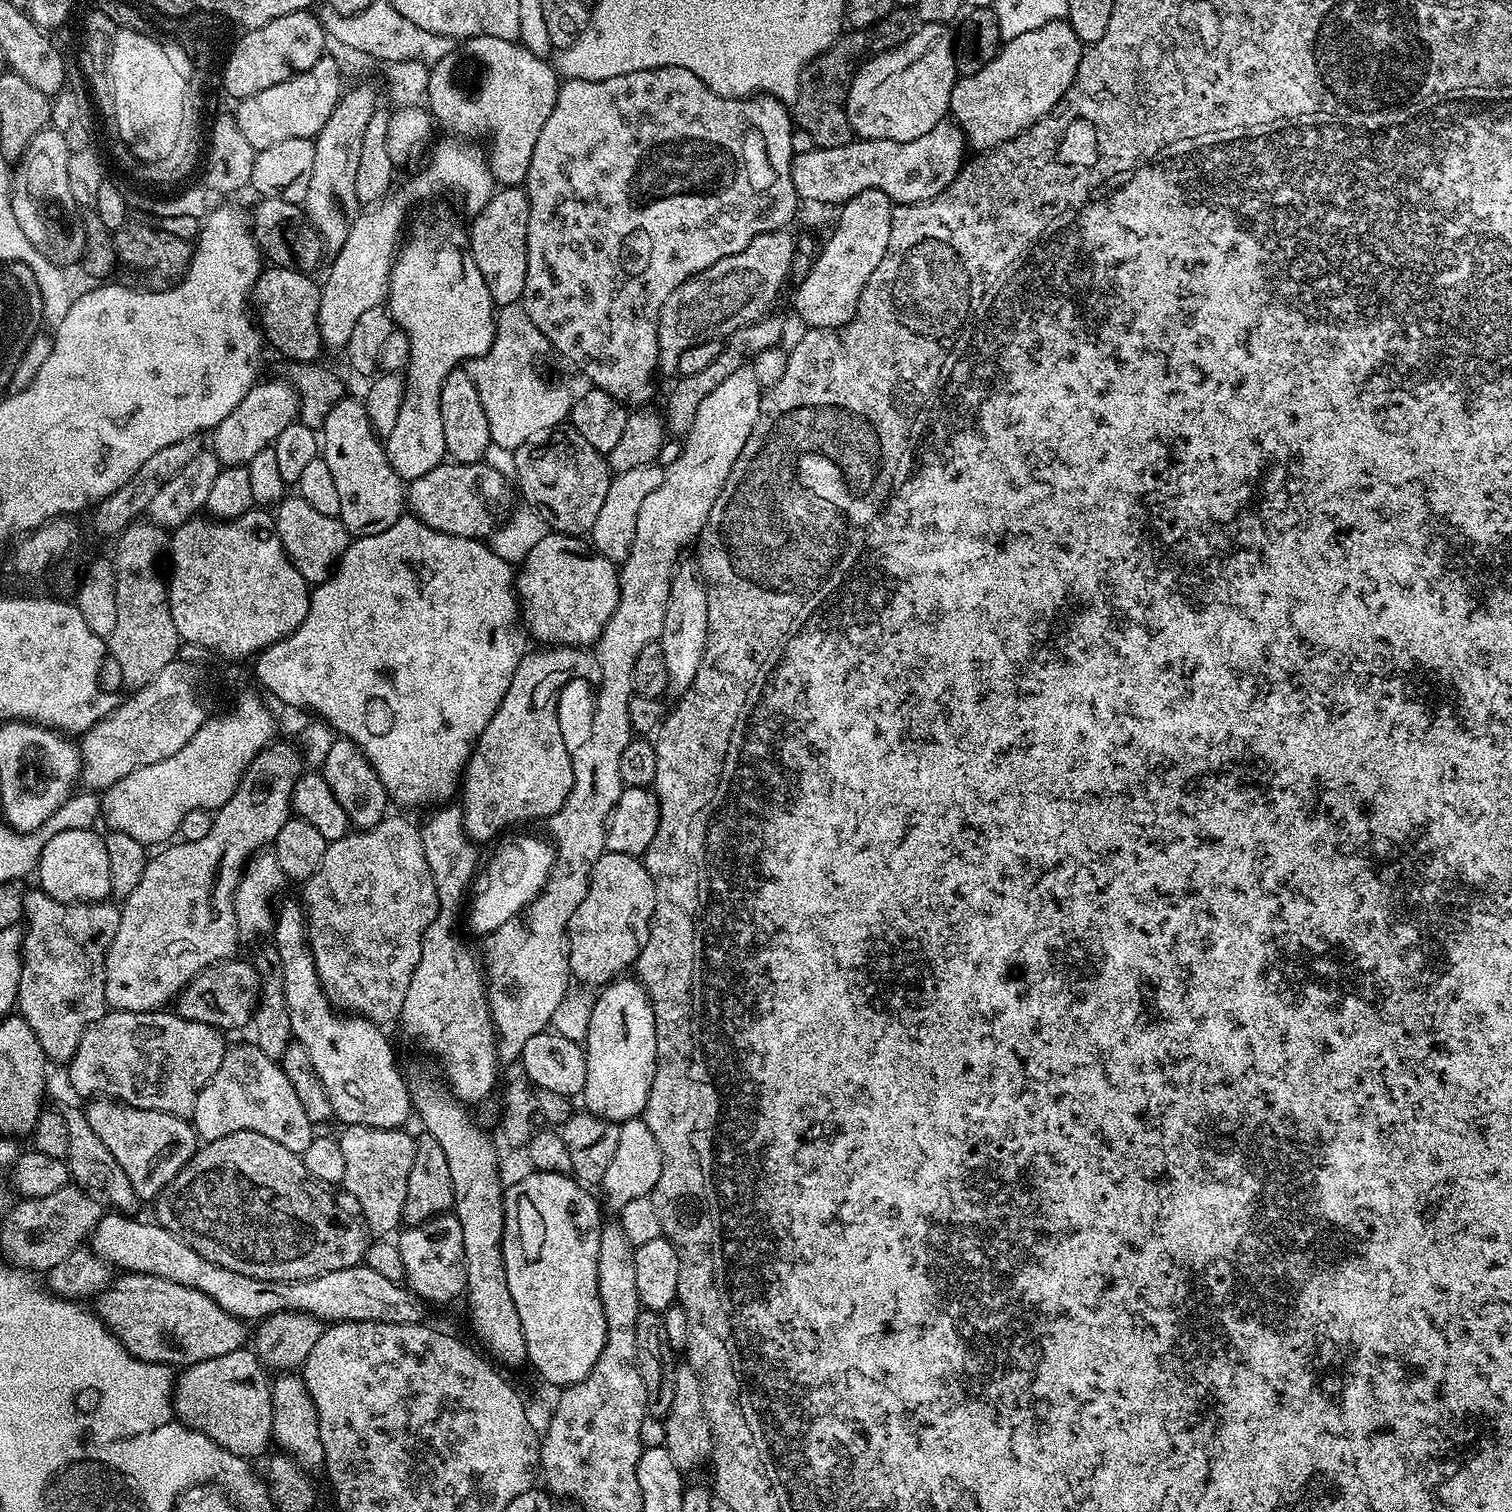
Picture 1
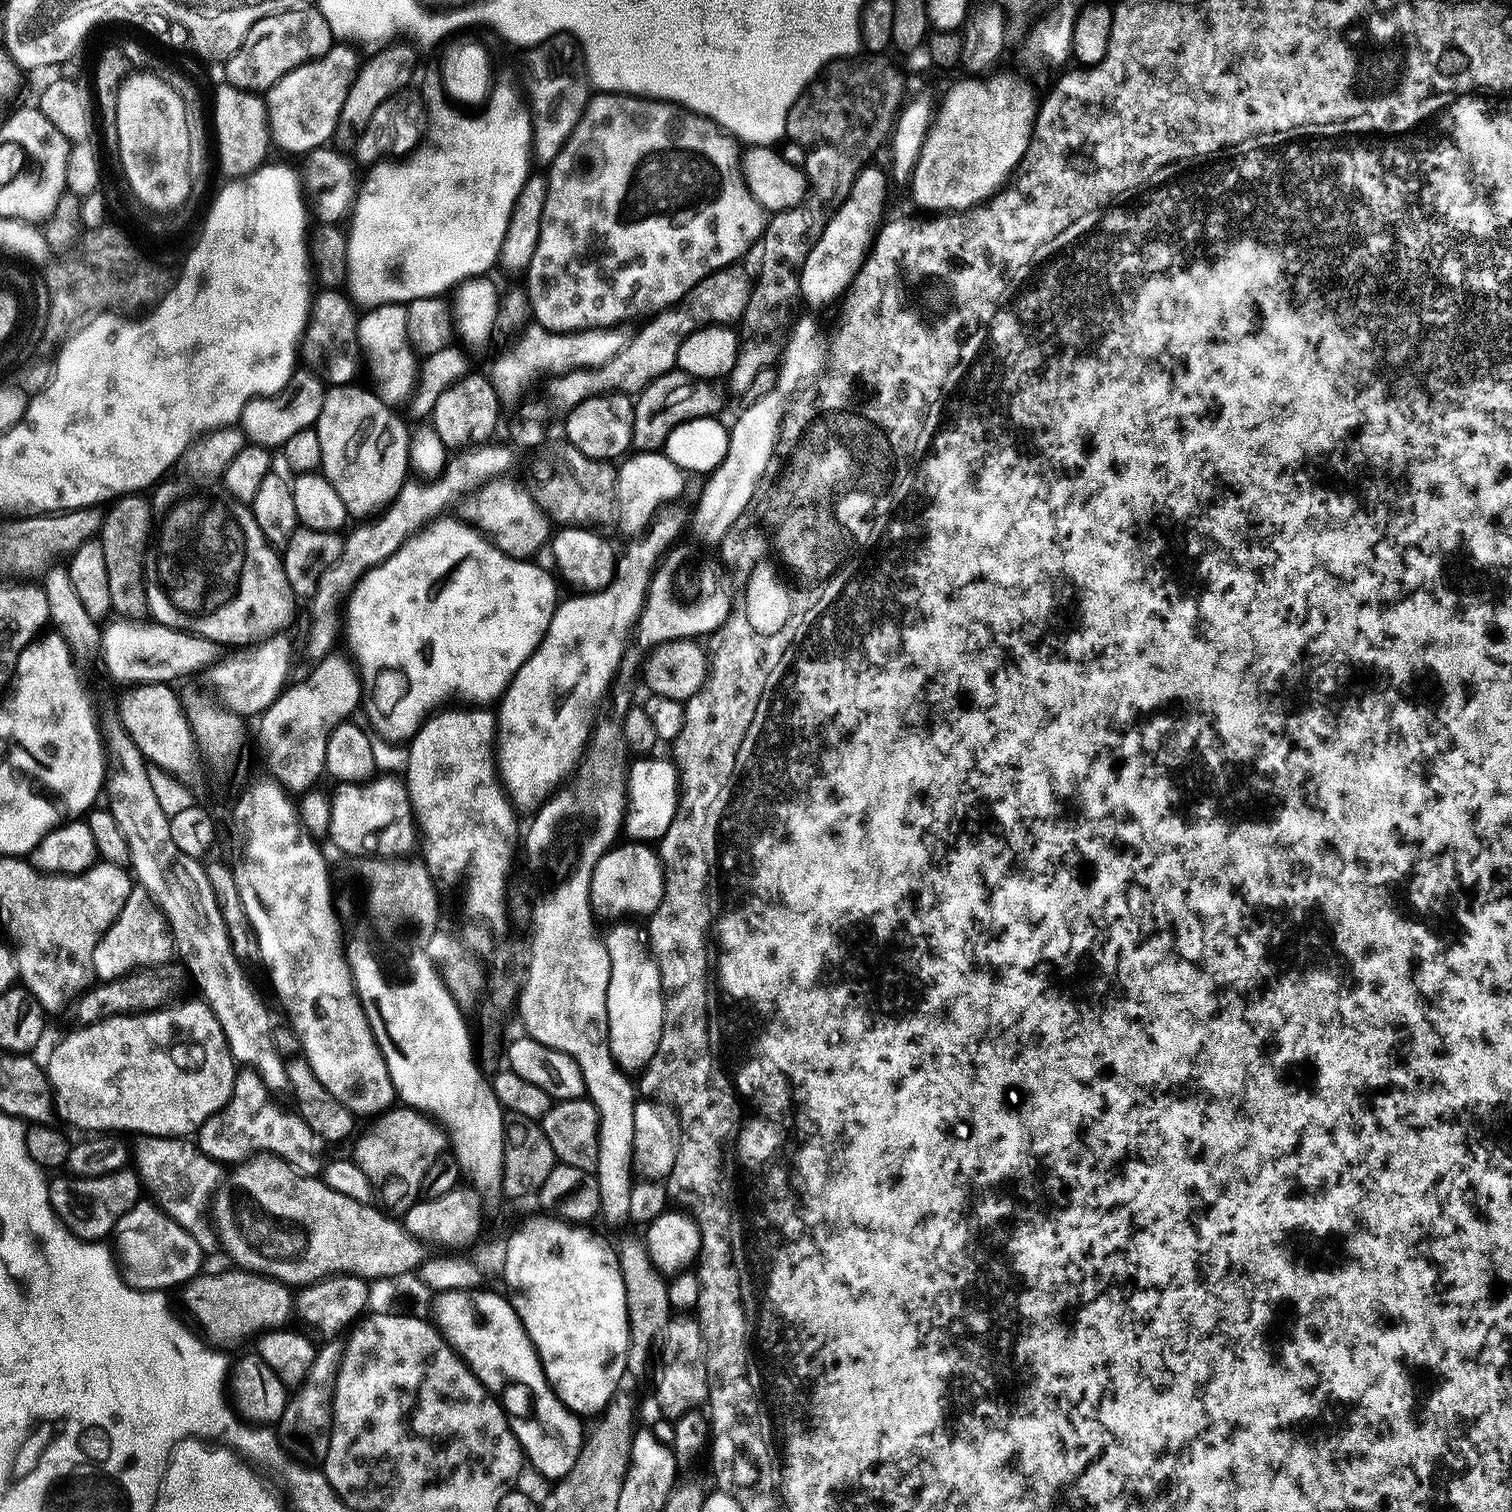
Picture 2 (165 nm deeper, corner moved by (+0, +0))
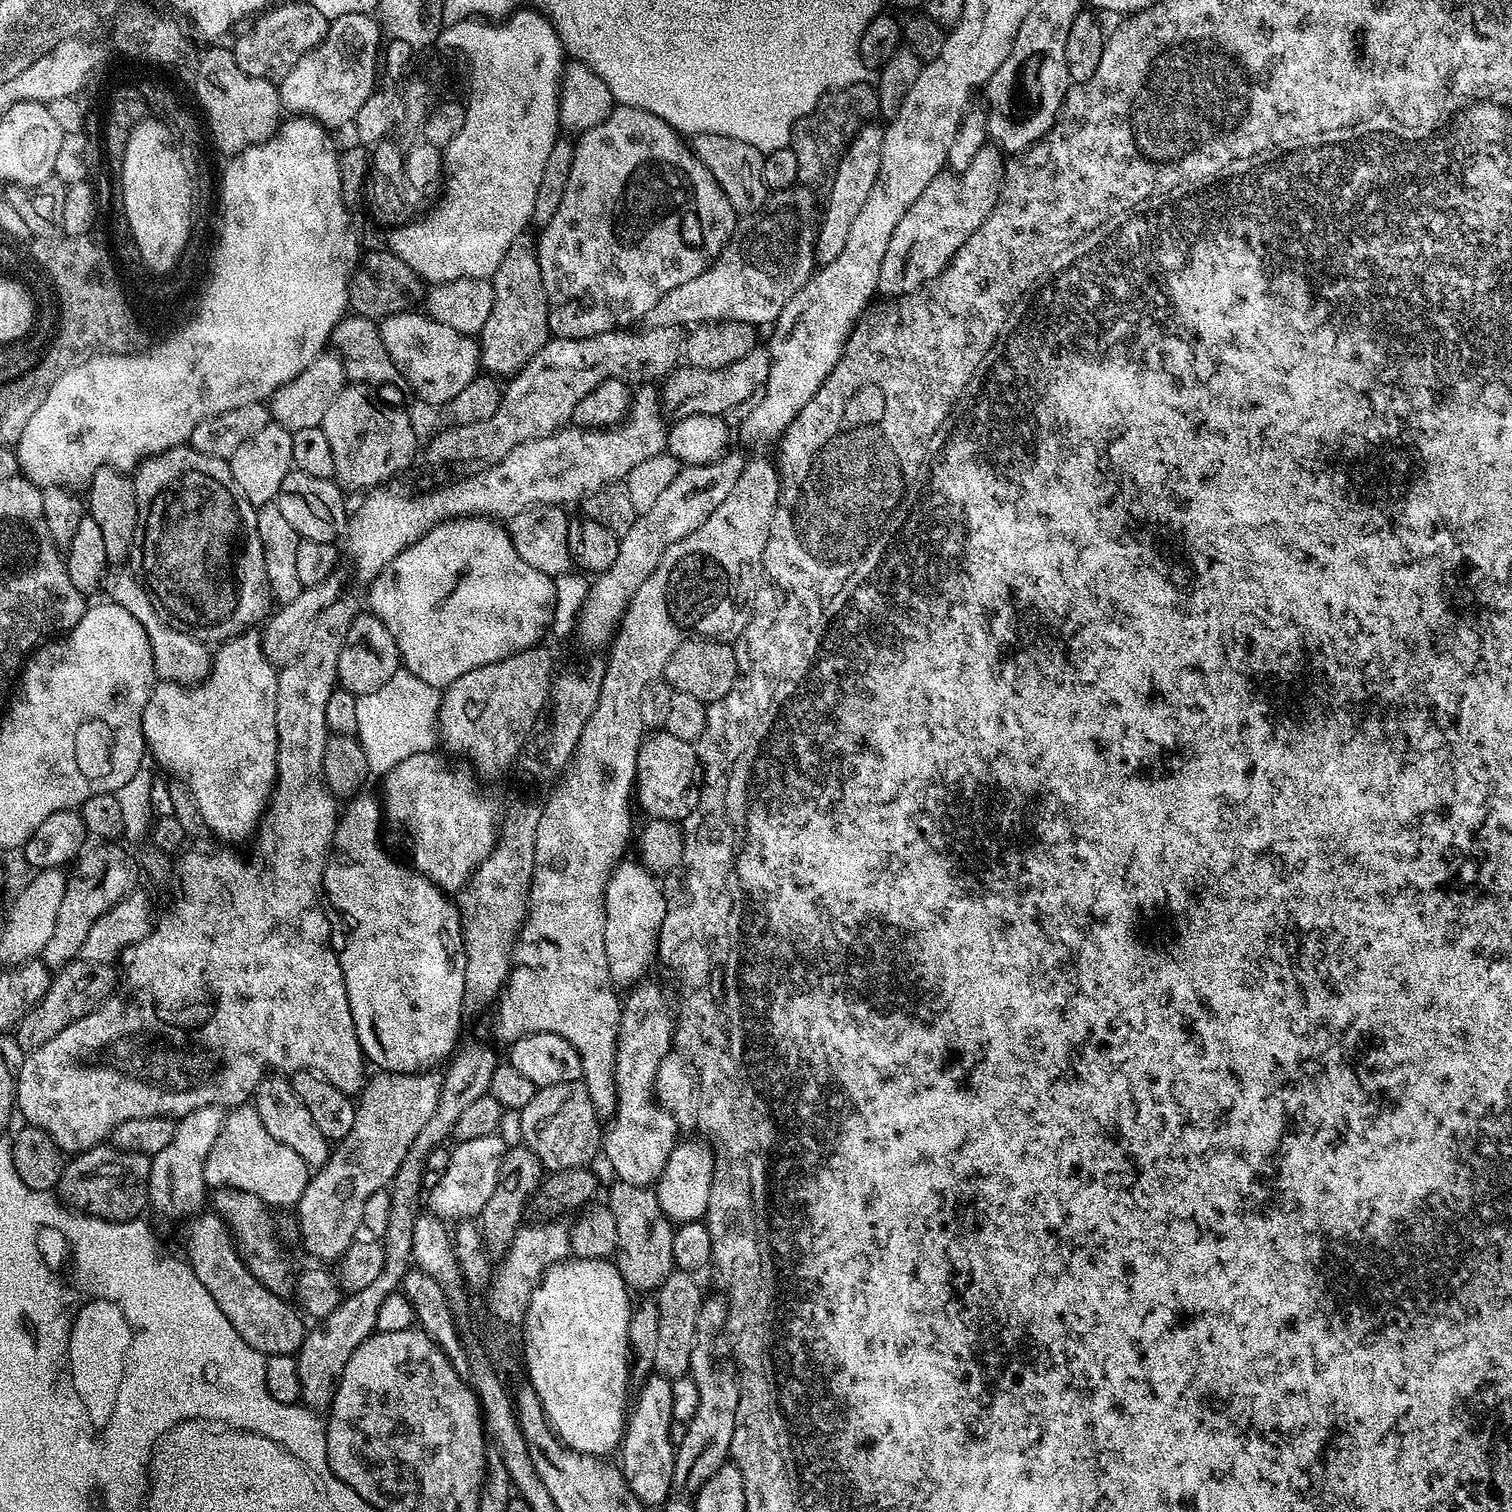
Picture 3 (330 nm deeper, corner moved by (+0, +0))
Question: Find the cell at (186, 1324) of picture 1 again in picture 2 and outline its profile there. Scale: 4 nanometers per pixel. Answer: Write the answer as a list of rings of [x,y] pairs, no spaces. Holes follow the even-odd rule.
[[[231,1271],[195,1276],[182,1288],[184,1304],[196,1319],[195,1327],[209,1345],[220,1350],[228,1350],[231,1344],[243,1340],[251,1341],[273,1328],[283,1328],[294,1314],[294,1292],[289,1285],[260,1272]]]

